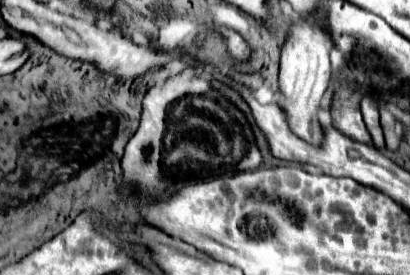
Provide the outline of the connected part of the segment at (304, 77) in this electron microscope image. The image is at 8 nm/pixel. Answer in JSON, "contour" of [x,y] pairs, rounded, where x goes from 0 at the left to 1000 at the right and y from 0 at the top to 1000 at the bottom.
{"contour":[[[727,69],[702,120],[702,149],[688,171],[688,207],[683,207],[683,331],[693,353],[688,389],[702,411],[712,476],[741,513],[766,527],[780,527],[785,513],[780,440],[771,411],[780,396],[785,345],[805,295],[805,207],[800,207],[805,164],[810,164],[805,135],[790,113],[780,113],[751,76]]]}

